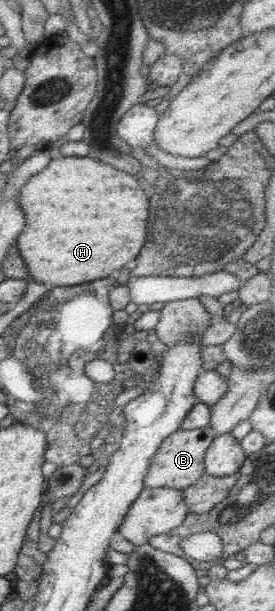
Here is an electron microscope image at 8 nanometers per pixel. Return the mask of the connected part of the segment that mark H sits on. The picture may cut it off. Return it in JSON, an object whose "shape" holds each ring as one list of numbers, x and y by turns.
{"shape":[[54,156,40,174,32,176,21,188,21,194,26,228,18,236,18,250,26,262,28,274,36,282,74,286,106,278,112,270,120,270,126,262,134,260,146,242,148,198,138,180,92,157]]}

